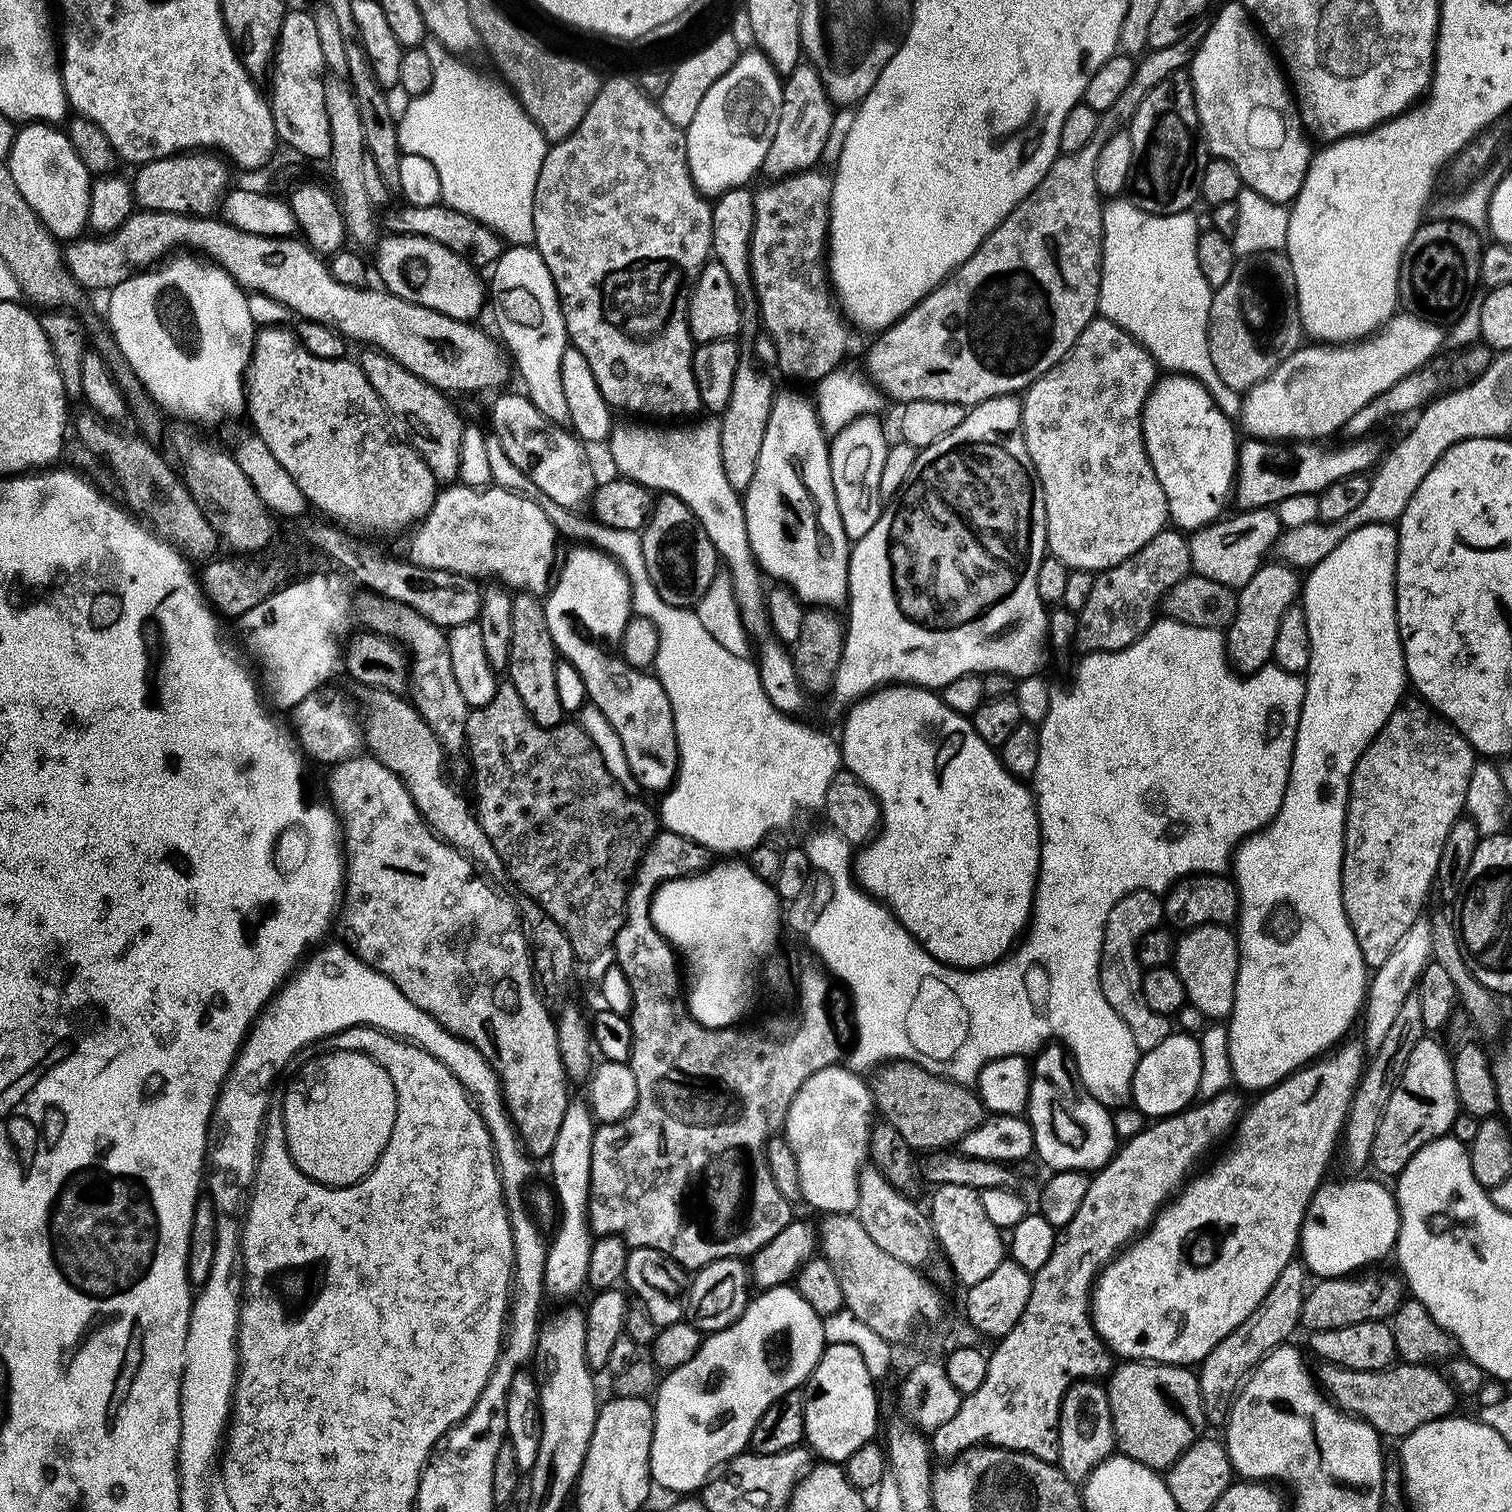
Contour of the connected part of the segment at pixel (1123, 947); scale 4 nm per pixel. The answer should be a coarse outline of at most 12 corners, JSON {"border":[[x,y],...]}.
{"border":[[1131,892],[1104,923],[1100,985],[1146,1053],[1174,1031],[1142,990],[1142,941],[1165,923],[1155,892]]}

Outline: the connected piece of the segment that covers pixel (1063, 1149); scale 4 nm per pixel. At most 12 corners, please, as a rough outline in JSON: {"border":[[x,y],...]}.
{"border":[[1059,1043],[1035,1053],[1026,1109],[1049,1169],[1099,1170],[1113,1113]]}

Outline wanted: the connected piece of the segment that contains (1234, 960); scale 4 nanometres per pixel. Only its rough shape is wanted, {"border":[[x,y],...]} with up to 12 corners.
{"border":[[1187,929],[1174,967],[1209,1021],[1232,1015],[1237,933]]}

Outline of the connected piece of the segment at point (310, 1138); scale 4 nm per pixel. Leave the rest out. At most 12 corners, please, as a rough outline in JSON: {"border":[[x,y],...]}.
{"border":[[365,1052],[306,1061],[278,1111],[329,1188],[386,1150],[396,1087]]}

